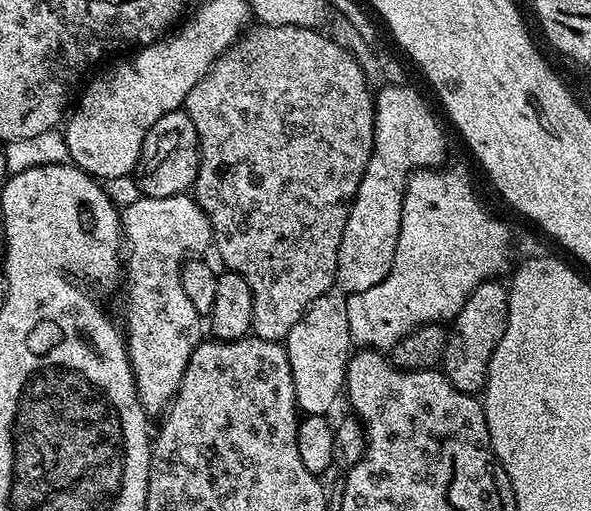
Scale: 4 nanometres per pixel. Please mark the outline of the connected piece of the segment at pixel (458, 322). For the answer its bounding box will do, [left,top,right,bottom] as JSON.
[442,279,508,394]

